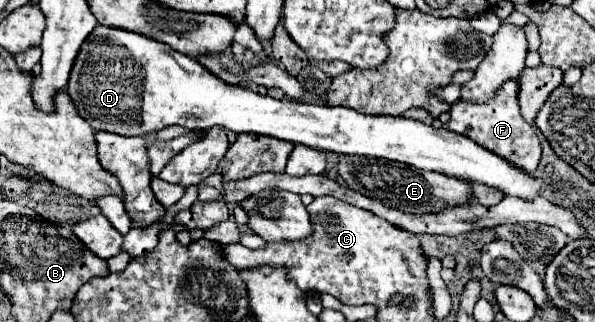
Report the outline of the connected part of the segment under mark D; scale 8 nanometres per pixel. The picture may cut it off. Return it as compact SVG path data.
M97 26L87 40L81 46L81 52L73 64L69 88L67 88L77 112L89 122L93 130L105 130L119 136L145 136L157 130L163 130L167 126L183 126L185 130L209 130L213 126L227 128L231 132L255 132L273 136L279 140L287 140L293 144L311 146L325 152L337 152L337 154L359 154L359 156L375 156L385 160L395 160L407 166L415 166L419 170L431 170L441 172L459 180L467 182L479 182L491 188L501 190L503 194L517 196L517 198L535 198L539 196L539 190L543 188L543 182L537 178L531 178L527 172L511 166L507 160L499 158L497 154L483 150L483 146L475 144L467 136L449 132L445 128L435 130L433 126L427 126L423 122L405 118L405 116L371 116L361 114L357 110L345 108L345 106L319 106L319 104L301 104L301 102L289 102L289 100L275 100L271 96L261 96L249 88L231 86L223 80L215 78L205 70L197 60L179 54L167 44L155 42L151 38L145 38L135 32Z

